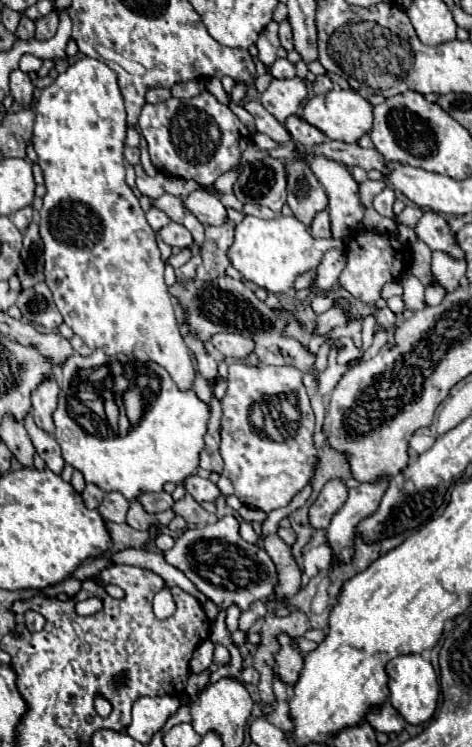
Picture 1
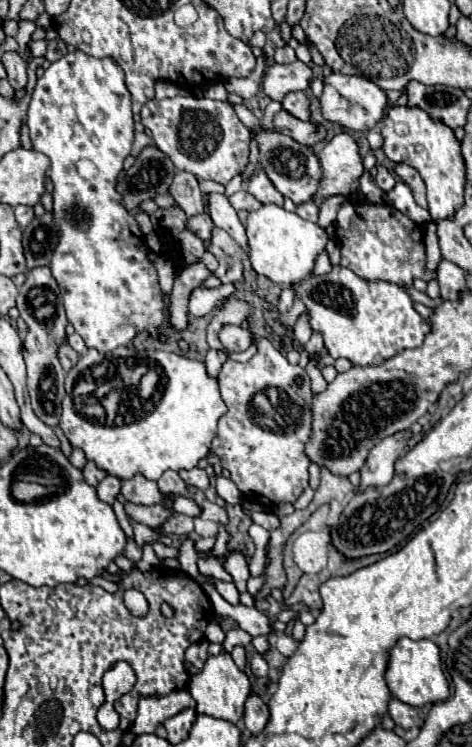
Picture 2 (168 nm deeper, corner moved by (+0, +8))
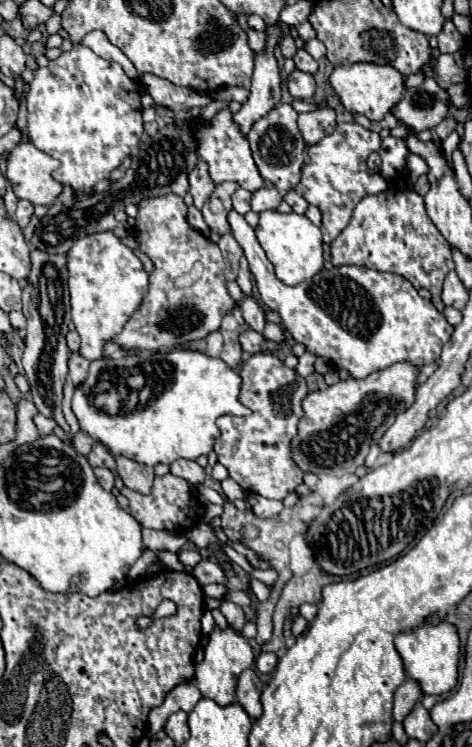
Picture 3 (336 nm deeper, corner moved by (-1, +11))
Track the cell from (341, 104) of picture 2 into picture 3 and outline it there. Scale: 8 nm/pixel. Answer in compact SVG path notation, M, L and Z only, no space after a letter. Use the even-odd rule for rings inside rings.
M356 62L338 66L330 76L330 84L340 96L346 110L364 114L370 120L382 120L392 110L392 106L400 102L400 96L404 92L404 76L400 76L400 72L396 72L396 68L388 64Z

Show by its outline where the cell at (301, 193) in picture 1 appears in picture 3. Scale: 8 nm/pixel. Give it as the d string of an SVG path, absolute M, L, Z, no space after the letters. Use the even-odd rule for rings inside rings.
M278 104L272 112L268 112L268 116L260 118L248 134L252 156L262 178L276 186L278 192L288 192L298 184L304 164L304 138L296 126L296 118L298 112L290 104Z

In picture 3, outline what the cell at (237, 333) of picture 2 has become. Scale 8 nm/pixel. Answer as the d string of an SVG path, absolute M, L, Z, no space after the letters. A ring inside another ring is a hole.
M246 330L240 334L240 344L242 344L242 350L248 352L248 354L258 354L258 352L276 352L278 344L264 338L260 332L256 330Z

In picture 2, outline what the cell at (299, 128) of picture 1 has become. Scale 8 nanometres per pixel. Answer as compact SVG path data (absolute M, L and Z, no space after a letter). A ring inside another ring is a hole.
M295 91L295 93L289 93L285 99L283 99L283 109L289 111L293 117L297 119L303 119L303 121L309 121L311 117L311 111L309 111L309 99L305 97L303 91Z

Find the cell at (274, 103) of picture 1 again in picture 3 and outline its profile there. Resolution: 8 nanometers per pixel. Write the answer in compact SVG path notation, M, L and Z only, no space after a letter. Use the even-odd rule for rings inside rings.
M300 48L300 50L294 54L294 62L296 62L296 68L302 70L302 72L314 74L314 72L318 70L318 62L316 62L304 48Z

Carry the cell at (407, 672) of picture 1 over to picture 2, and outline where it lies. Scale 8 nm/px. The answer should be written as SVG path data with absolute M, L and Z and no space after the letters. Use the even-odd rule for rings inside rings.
M409 637L399 639L389 655L389 663L385 669L385 681L387 681L387 687L391 689L391 693L399 701L403 701L415 709L421 709L427 703L445 701L449 697L449 683L441 669L439 647L429 639L421 639L421 641L413 641Z

